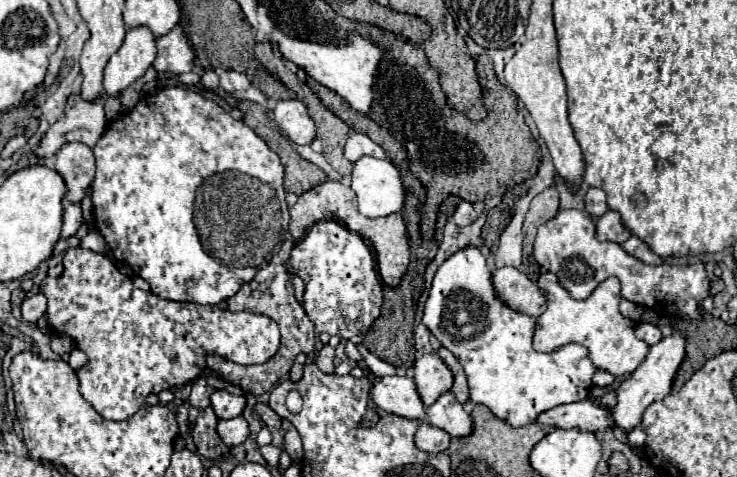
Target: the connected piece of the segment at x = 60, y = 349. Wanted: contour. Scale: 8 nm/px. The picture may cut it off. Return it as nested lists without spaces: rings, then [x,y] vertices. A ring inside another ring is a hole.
[[[60,333],[52,335],[52,351],[54,351],[54,353],[66,355],[66,353],[70,353],[72,349],[74,349],[74,339],[72,339],[72,337],[60,335]]]

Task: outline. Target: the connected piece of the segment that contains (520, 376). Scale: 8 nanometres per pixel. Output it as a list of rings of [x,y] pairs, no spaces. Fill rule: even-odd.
[[[466,247],[452,257],[448,257],[434,275],[432,289],[424,307],[422,323],[430,329],[430,333],[456,355],[460,365],[464,367],[470,399],[474,403],[486,405],[498,419],[510,423],[512,427],[524,427],[540,415],[540,411],[548,411],[562,403],[574,403],[588,397],[592,387],[592,375],[596,367],[588,359],[588,351],[584,347],[570,343],[554,353],[538,353],[532,347],[532,331],[536,327],[536,319],[516,313],[508,309],[494,295],[492,287],[492,271],[488,269],[482,253],[476,247]]]

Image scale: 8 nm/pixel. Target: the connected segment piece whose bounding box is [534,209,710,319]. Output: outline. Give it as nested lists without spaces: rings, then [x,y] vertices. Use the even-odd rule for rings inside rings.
[[[578,209],[558,211],[556,217],[538,227],[534,241],[534,259],[536,263],[554,273],[560,285],[570,293],[572,299],[586,299],[604,279],[618,277],[622,283],[622,297],[644,305],[654,307],[654,311],[666,315],[678,315],[682,319],[698,319],[702,313],[702,301],[710,295],[710,281],[704,269],[704,263],[696,261],[690,265],[646,265],[636,257],[628,255],[618,243],[598,241],[594,237],[596,225],[592,217]]]

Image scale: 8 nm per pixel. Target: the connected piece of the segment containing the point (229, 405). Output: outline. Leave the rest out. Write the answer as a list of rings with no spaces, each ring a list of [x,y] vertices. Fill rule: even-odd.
[[[218,389],[210,395],[210,405],[218,419],[232,419],[242,413],[246,399],[244,399],[244,395],[232,395],[224,389]]]

